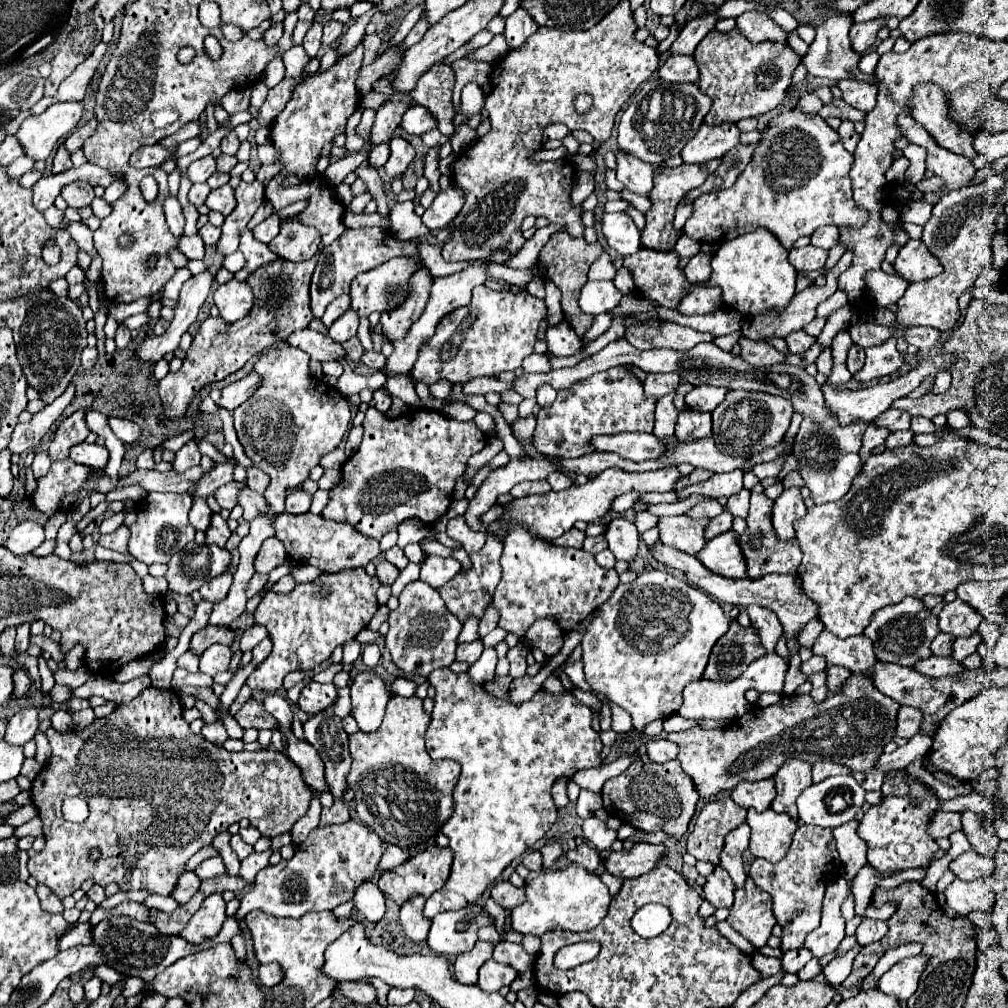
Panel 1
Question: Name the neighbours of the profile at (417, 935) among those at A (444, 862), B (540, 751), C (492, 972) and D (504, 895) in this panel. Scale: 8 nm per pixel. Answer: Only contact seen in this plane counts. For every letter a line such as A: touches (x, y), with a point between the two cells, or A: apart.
A: touches (414, 894)
B: touches (422, 910)
C: apart
D: apart

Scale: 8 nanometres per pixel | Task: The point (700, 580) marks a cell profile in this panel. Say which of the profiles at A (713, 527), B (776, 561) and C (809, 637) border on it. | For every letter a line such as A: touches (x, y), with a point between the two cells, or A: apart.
A: apart
B: touches (770, 573)
C: touches (807, 623)

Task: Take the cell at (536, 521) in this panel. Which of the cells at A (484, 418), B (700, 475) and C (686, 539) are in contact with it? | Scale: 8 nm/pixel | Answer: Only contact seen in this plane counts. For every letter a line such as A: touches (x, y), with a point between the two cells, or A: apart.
A: apart
B: touches (676, 482)
C: apart

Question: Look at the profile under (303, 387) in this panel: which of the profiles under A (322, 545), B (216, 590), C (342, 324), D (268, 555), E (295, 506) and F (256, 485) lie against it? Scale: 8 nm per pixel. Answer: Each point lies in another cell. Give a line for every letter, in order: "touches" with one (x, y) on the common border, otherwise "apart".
A: touches (273, 523)
B: touches (227, 591)
C: apart
D: touches (259, 551)
E: touches (285, 497)
F: touches (266, 473)

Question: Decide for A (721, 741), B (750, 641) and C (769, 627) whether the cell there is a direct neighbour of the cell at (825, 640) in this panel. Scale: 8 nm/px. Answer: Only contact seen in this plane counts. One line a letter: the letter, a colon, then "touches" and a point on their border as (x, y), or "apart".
A: touches (861, 676)
B: apart
C: apart

